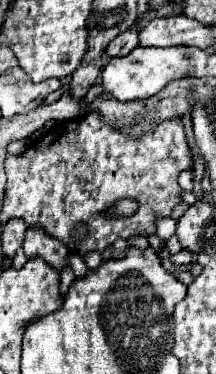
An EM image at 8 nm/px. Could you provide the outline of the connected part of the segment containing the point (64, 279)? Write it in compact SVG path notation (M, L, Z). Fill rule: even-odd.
M68 267L62 269L59 271L60 274L60 285L59 285L59 291L62 295L67 293L69 287L71 286L71 283L76 279L75 274L71 269Z

